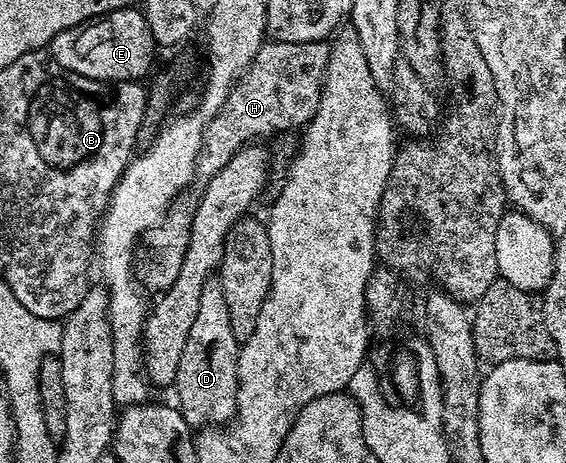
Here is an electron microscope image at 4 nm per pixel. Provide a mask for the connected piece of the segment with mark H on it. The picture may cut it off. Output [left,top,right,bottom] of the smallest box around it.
[196,41,329,183]

